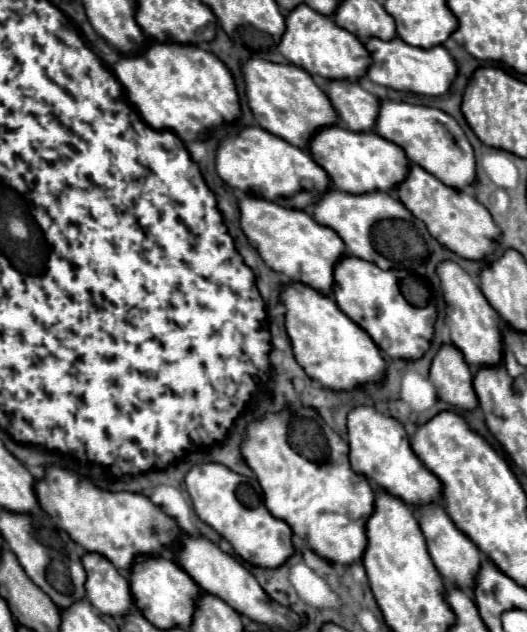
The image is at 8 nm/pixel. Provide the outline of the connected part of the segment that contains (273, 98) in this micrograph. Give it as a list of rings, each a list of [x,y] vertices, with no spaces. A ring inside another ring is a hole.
[[[255,56],[243,62],[243,74],[247,84],[247,100],[255,120],[261,128],[287,140],[289,144],[307,148],[307,140],[311,140],[311,132],[315,132],[315,128],[339,122],[335,112],[331,112],[331,104],[327,104],[327,96],[323,96],[323,90],[303,68],[293,64],[275,64]]]

